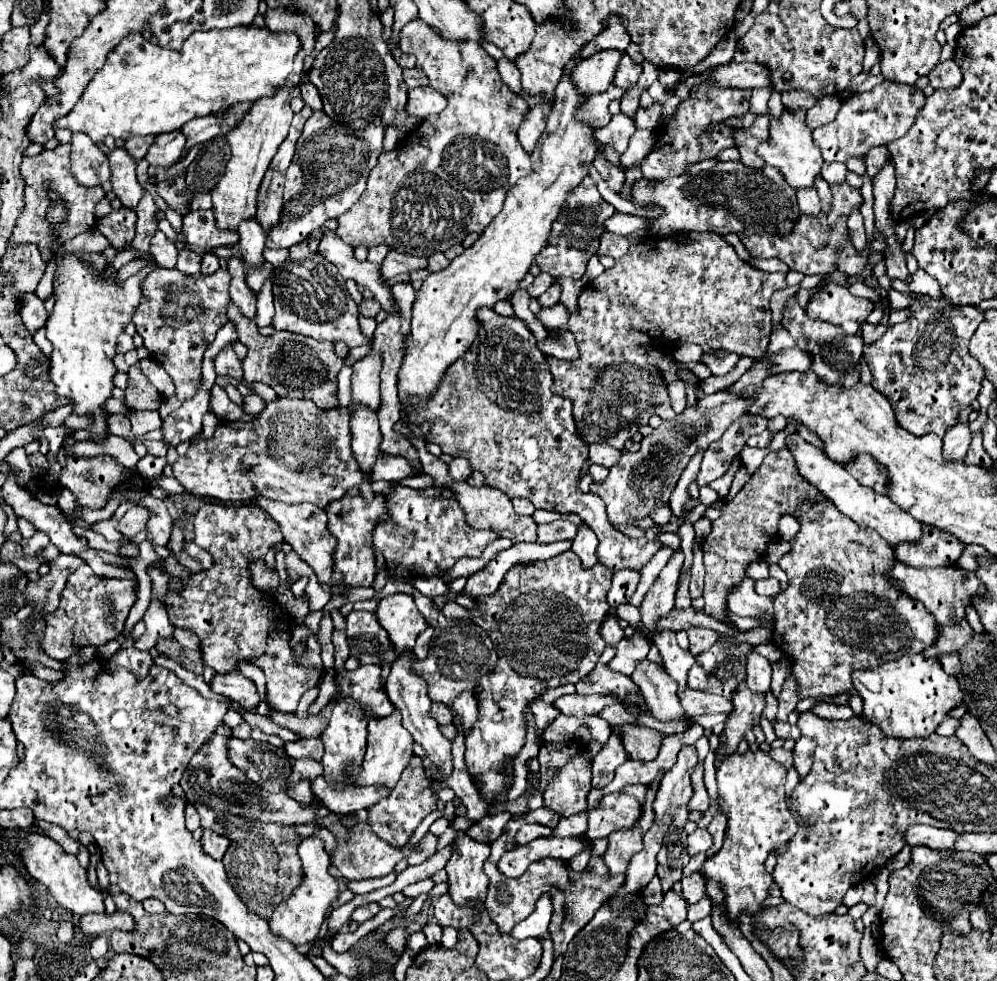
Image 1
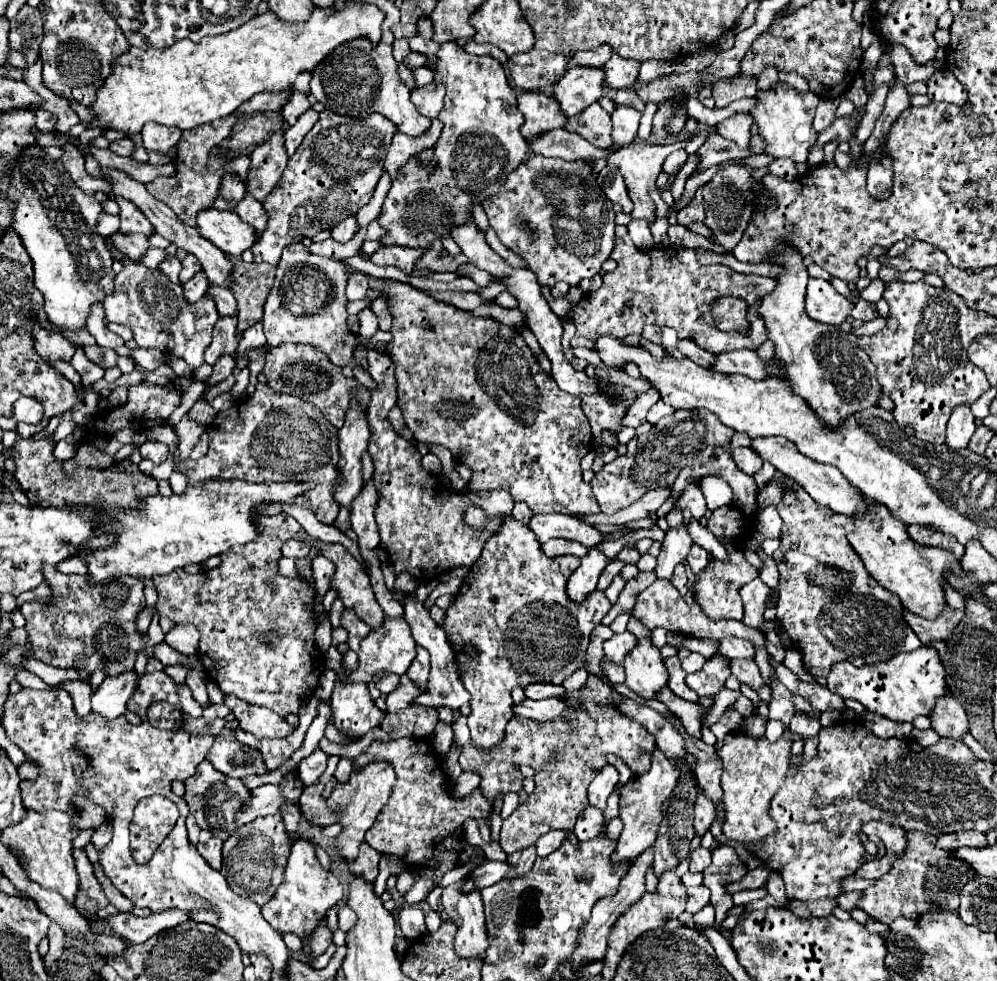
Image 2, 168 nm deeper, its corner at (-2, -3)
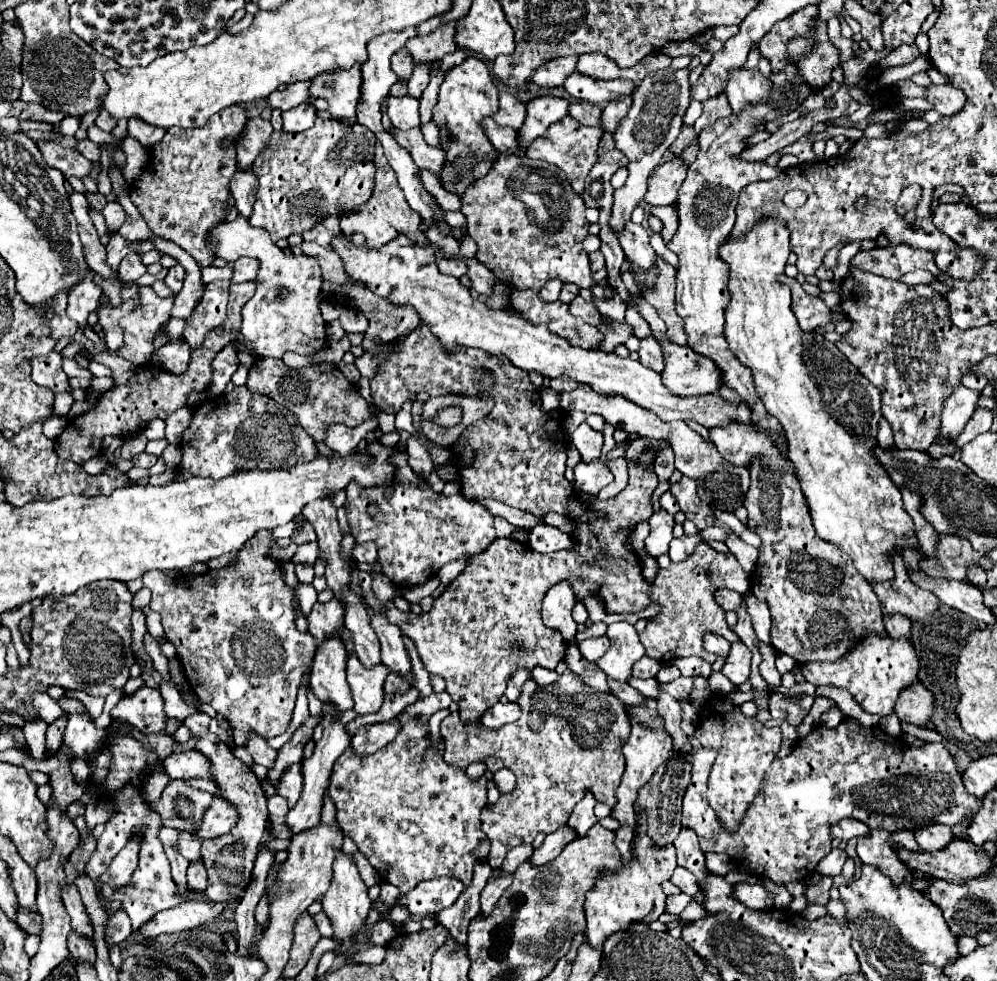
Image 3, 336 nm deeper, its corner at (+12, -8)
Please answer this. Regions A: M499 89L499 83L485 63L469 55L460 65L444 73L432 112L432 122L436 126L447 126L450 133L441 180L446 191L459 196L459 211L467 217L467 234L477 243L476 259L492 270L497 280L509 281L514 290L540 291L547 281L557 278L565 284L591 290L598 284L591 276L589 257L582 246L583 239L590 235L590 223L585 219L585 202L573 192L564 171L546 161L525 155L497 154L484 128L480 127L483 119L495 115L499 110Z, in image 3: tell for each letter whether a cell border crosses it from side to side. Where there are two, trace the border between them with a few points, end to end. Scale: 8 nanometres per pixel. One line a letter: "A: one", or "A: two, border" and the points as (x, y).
A: two, border (497, 154), (488, 172), (474, 179), (459, 196)

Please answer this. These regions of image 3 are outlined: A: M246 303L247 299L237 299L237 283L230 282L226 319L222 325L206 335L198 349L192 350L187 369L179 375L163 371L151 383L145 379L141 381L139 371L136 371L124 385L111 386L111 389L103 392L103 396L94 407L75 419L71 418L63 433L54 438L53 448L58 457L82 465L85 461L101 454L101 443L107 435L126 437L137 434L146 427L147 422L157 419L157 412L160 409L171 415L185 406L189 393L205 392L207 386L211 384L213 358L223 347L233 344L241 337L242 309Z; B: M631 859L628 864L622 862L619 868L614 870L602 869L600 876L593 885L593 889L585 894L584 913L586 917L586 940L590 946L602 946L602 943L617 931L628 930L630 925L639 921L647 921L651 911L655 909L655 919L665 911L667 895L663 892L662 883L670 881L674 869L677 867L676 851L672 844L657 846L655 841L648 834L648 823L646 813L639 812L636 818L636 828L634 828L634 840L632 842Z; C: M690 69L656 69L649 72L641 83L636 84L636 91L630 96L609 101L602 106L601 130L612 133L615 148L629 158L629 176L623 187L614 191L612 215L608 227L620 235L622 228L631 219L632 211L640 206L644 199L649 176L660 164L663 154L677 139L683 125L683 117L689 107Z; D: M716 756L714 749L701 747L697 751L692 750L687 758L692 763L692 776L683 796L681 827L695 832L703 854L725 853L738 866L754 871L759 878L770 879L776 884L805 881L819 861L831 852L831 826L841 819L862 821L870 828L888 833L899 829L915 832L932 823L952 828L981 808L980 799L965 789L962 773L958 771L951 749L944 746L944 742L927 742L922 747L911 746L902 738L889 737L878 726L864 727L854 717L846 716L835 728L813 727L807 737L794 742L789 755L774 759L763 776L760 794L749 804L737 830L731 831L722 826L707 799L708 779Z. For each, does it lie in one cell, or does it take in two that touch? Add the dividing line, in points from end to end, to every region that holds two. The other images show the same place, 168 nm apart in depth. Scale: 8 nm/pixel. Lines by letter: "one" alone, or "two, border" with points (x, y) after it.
A: one
B: one
C: two, border (630, 95), (631, 104), (616, 125), (613, 133)
D: one

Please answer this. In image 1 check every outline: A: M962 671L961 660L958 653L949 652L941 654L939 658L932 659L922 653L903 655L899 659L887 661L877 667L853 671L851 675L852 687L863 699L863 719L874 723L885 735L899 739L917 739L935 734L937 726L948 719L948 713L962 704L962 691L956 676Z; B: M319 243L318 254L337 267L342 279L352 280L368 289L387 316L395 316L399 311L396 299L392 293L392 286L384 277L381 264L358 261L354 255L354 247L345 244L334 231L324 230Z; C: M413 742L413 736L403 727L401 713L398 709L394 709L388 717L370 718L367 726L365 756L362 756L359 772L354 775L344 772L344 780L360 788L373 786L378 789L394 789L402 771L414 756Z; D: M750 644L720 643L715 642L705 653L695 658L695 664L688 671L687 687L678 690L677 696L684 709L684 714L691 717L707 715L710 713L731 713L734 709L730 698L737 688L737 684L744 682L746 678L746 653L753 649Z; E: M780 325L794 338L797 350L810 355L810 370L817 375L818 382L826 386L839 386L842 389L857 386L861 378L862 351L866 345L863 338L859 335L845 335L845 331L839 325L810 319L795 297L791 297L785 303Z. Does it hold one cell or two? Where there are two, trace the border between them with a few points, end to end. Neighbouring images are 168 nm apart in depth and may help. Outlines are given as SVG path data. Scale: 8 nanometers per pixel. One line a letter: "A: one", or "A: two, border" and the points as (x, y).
A: two, border (938, 658), (942, 668), (955, 677)
B: one
C: one
D: two, border (687, 686), (714, 693), (729, 700)
E: one

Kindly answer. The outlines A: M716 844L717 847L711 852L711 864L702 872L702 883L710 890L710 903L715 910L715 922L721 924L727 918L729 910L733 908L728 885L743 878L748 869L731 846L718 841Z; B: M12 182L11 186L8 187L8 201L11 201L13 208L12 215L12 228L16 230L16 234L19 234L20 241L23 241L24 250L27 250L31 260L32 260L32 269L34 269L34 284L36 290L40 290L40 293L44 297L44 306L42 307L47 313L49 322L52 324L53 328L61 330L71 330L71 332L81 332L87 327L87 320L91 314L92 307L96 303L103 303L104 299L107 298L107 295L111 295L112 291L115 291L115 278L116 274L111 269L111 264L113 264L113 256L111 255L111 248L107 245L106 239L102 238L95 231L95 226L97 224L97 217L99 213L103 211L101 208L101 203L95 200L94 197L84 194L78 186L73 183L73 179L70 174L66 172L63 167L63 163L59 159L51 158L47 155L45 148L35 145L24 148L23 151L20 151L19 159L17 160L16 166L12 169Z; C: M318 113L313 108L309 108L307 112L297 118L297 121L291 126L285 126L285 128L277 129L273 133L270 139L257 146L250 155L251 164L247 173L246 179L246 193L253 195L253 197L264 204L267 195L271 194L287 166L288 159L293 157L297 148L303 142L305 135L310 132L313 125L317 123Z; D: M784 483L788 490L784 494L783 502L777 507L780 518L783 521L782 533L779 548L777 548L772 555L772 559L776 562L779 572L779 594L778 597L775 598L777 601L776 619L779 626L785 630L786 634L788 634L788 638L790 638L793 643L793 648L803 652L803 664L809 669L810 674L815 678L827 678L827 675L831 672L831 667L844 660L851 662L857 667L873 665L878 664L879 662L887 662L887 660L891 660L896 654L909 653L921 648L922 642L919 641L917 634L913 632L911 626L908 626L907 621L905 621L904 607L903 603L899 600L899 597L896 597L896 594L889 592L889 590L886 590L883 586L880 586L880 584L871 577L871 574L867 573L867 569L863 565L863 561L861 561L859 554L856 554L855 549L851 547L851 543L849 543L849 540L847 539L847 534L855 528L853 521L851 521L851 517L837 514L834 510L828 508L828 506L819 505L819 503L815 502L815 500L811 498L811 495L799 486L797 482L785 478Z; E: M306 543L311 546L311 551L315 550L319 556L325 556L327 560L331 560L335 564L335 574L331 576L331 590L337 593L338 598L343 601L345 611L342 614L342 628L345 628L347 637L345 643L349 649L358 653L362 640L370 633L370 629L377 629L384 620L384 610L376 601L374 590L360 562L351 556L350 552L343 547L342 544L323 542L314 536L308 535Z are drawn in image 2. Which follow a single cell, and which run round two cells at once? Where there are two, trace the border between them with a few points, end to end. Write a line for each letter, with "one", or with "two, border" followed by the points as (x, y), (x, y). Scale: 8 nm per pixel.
A: one
B: one
C: two, border (284, 128), (283, 147), (288, 158)
D: one
E: two, border (346, 609), (351, 609), (370, 628)

